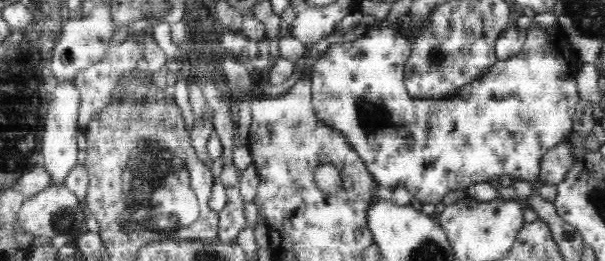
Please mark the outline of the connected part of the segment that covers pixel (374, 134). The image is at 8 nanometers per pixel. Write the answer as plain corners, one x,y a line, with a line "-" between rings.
381,21
377,26
368,27
360,39
330,45
324,53
319,54
314,59
309,58
310,72
308,76
311,80
311,91
313,92
313,110
315,110
317,118
321,122
325,122
326,126
331,126
331,128
335,128
345,134
347,142
361,156
361,160
365,162
365,166
373,174
373,178
375,178
379,186
393,188
393,190
398,186
405,186
413,195
413,198
422,204
433,203
439,205
443,198
451,191
465,191
471,185
488,182
489,179
500,177
501,175
507,175
507,177
526,182
533,181
533,179
538,180
542,157
561,140
565,140
569,136
569,133
572,132
576,105
580,100
576,75
581,60
565,38
559,39
556,33
549,34
546,29
543,29
535,22
525,32
526,41
522,51
518,55
505,61
498,60
495,65
489,68
489,71
485,75
460,87
454,96
439,99
415,99
414,97
409,97
409,93
405,89
405,81
403,81
405,63
409,61
409,55
411,55
411,42
399,30
397,25
391,25
387,21

